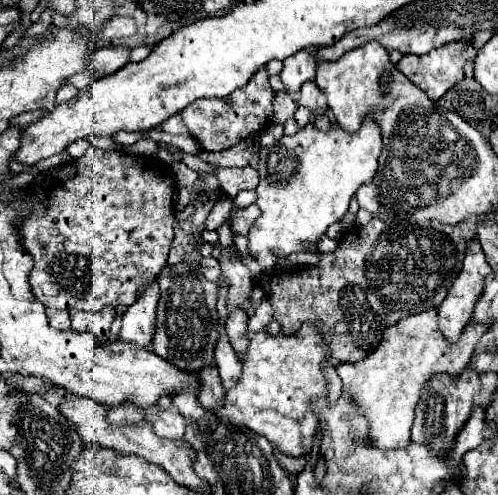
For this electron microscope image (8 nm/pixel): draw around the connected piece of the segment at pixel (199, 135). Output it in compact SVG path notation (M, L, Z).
M259 69L259 73L255 73L255 77L251 77L243 89L237 89L235 93L219 99L193 101L187 105L187 109L183 109L181 117L187 131L201 143L205 151L225 151L263 131L271 123L273 97L275 91L269 85L269 75L265 69Z

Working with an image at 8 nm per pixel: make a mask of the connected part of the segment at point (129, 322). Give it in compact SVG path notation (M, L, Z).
M155 281L147 285L147 291L139 293L139 301L127 307L123 315L123 327L119 339L131 339L137 347L149 347L155 333L155 309L159 301L159 285Z

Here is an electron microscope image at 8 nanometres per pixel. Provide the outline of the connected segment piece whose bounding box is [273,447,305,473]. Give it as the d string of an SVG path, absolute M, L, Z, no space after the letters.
M273 448L273 453L277 459L279 459L279 465L287 471L287 473L295 473L301 469L301 465L305 465L305 457L285 457L285 453L282 453L278 448Z

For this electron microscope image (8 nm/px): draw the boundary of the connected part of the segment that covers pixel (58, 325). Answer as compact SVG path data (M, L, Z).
M55 311L55 313L51 313L49 315L49 323L51 323L51 327L55 327L59 331L71 329L71 319L69 319L67 311Z

